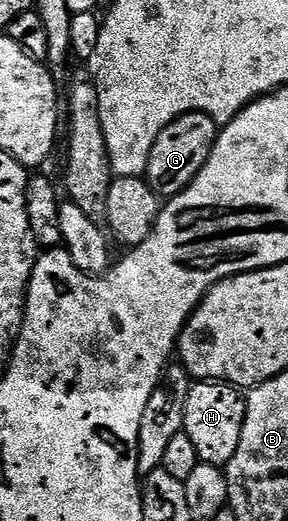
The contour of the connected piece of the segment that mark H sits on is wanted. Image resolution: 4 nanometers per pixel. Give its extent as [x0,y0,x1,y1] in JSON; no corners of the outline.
[185,381,245,467]

